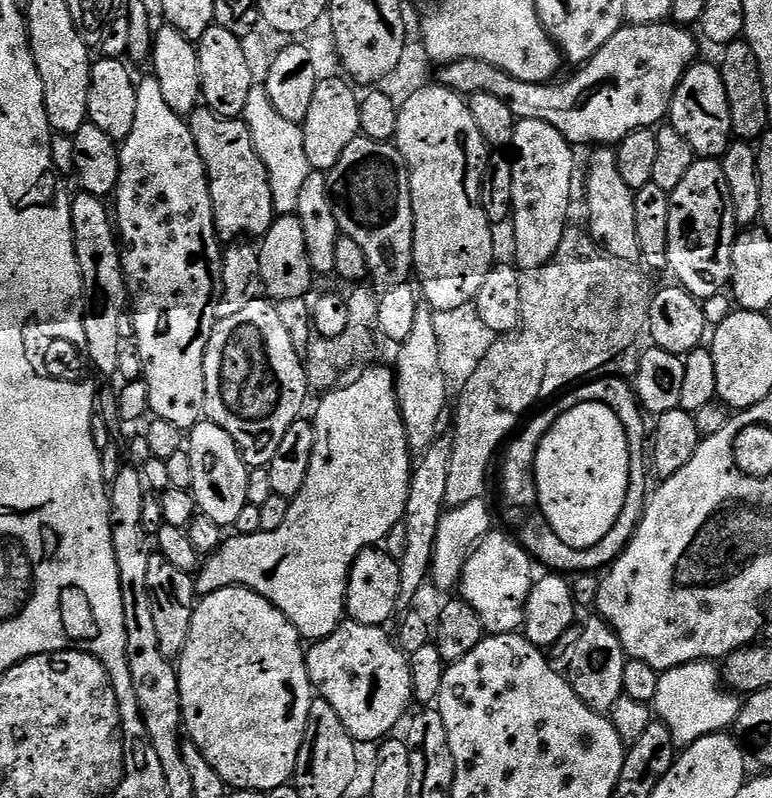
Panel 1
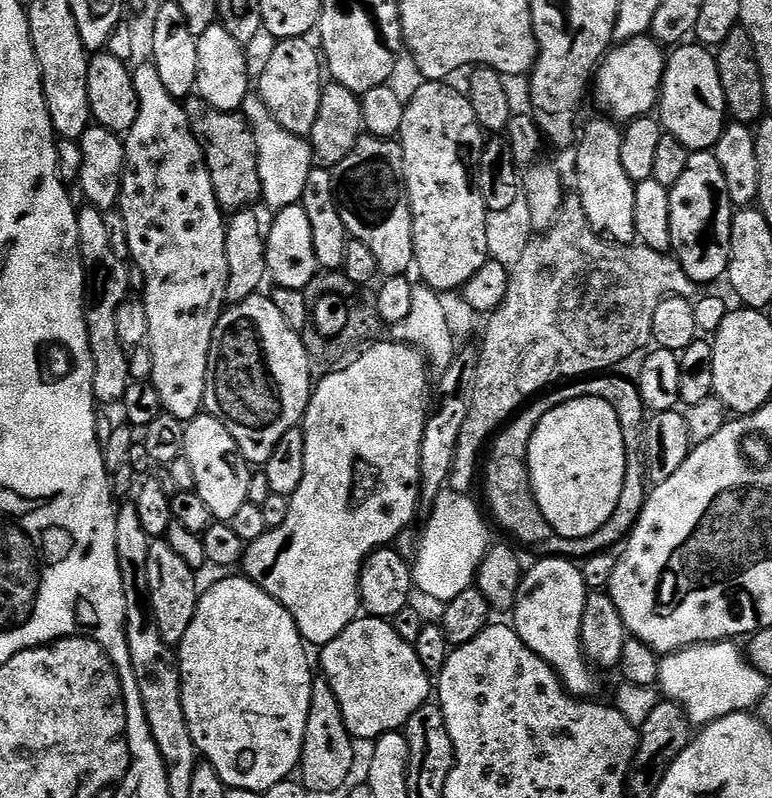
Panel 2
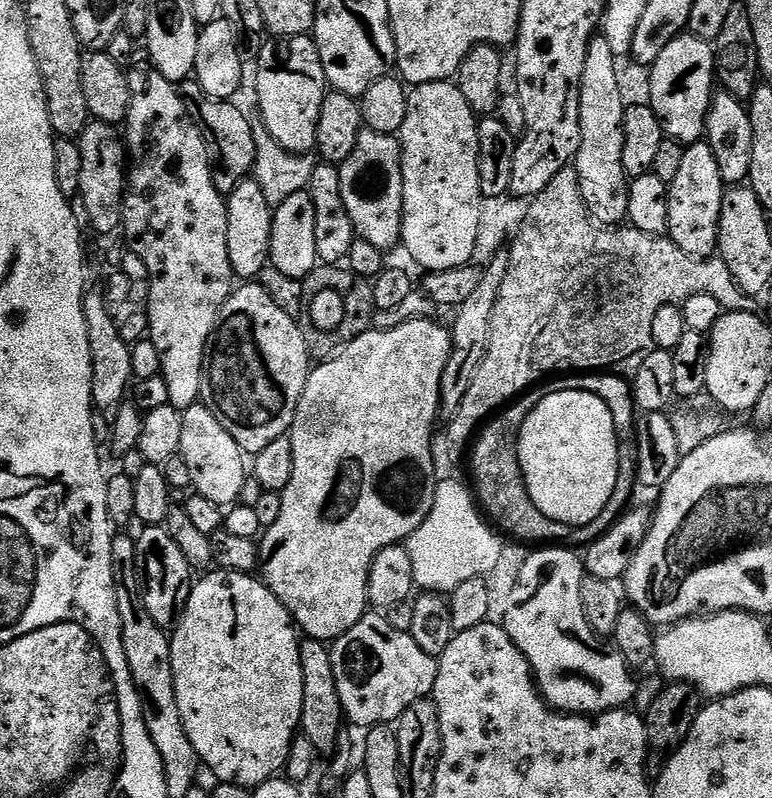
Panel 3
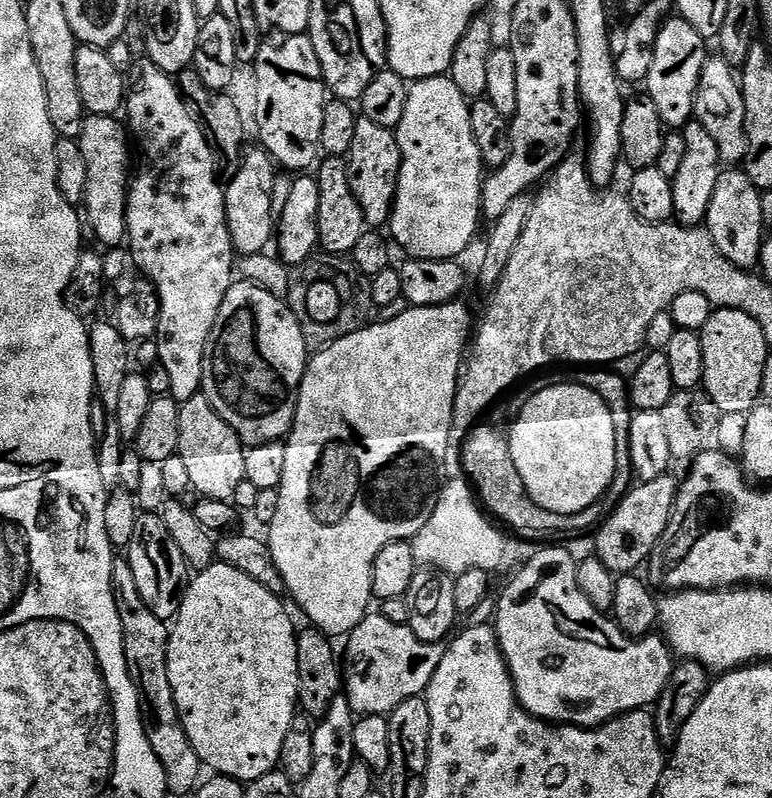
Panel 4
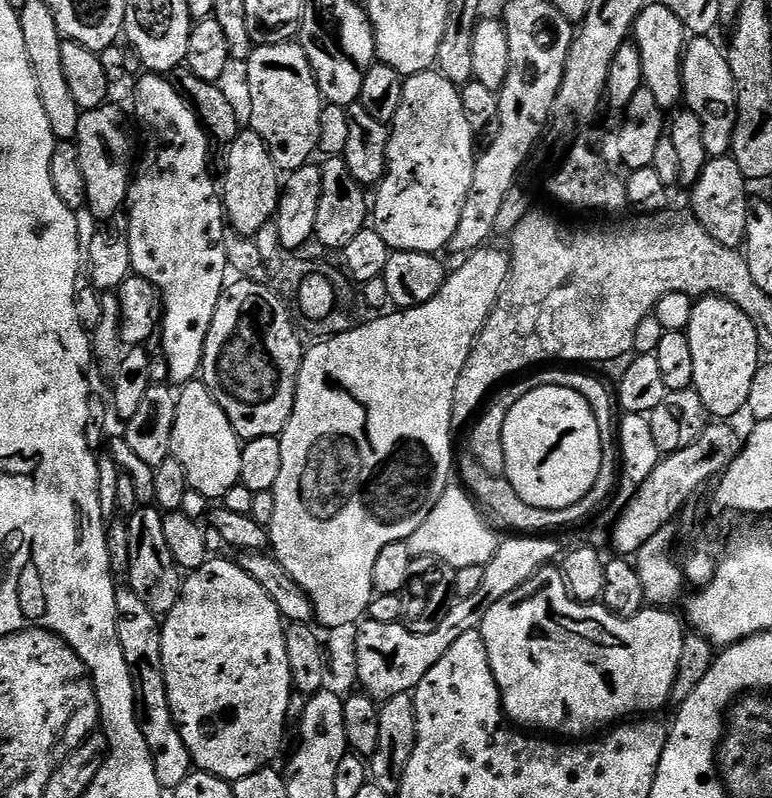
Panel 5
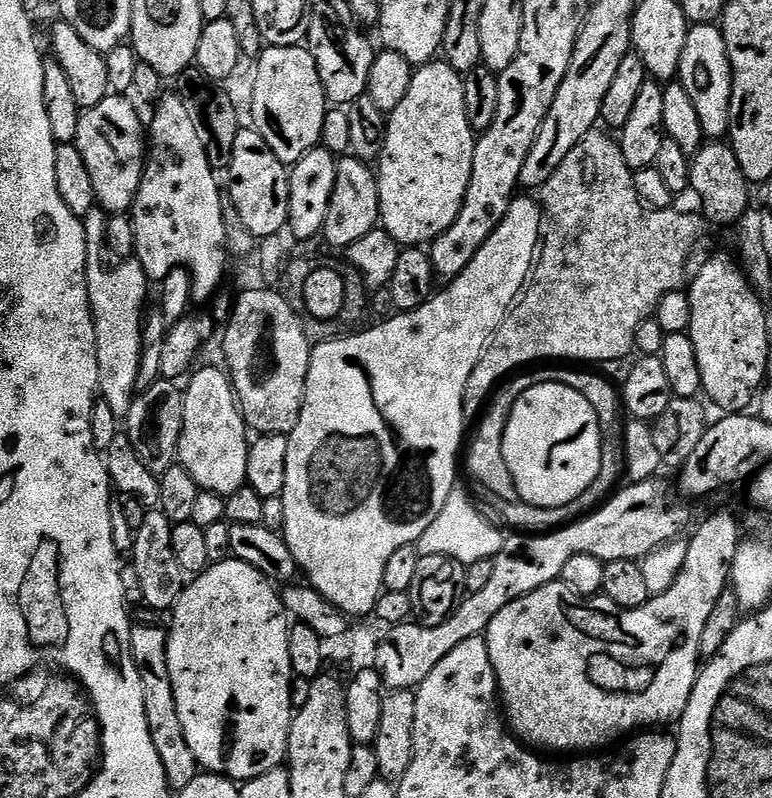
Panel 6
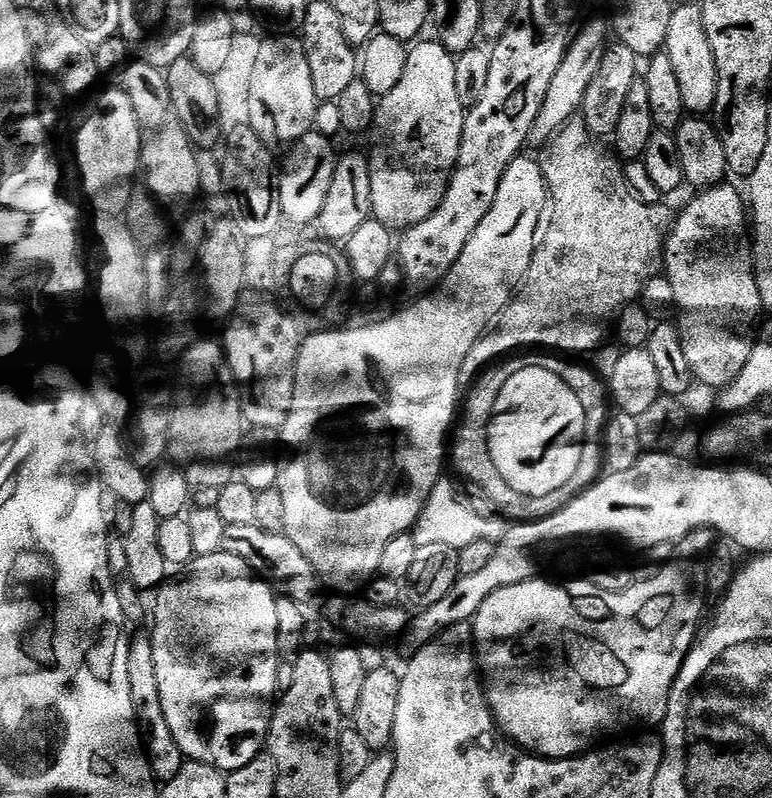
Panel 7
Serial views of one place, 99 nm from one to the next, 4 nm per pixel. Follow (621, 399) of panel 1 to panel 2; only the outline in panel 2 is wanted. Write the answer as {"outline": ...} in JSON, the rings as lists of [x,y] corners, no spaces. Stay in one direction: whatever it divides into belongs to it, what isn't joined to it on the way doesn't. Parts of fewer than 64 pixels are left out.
{"outline":[[[592,374],[587,378],[573,378],[563,381],[564,404],[571,400],[577,400],[583,396],[597,396],[610,406],[614,406],[614,414],[618,414],[618,426],[622,426],[622,442],[626,442],[626,458],[631,462],[626,482],[622,482],[622,494],[618,497],[618,506],[614,506],[614,514],[606,526],[602,526],[604,532],[620,532],[620,542],[627,541],[632,533],[632,527],[638,522],[638,518],[644,509],[644,501],[648,499],[650,491],[644,474],[644,426],[646,423],[646,409],[644,400],[640,397],[640,389],[631,379],[620,377],[617,374]]]}

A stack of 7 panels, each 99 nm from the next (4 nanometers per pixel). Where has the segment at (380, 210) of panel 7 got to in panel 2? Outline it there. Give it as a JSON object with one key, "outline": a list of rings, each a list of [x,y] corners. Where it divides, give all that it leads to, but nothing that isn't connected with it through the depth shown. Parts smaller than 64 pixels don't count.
{"outline":[[[424,82],[421,88],[413,94],[412,100],[407,101],[404,117],[402,118],[402,126],[398,143],[400,146],[400,155],[404,157],[404,186],[408,190],[408,205],[412,211],[412,242],[415,271],[420,271],[419,279],[433,289],[433,291],[443,294],[445,292],[456,292],[463,289],[466,282],[470,282],[470,278],[474,278],[474,274],[478,270],[482,270],[482,266],[489,260],[487,248],[487,218],[489,211],[485,208],[482,195],[476,192],[476,168],[479,166],[479,158],[482,154],[486,143],[486,133],[480,127],[478,118],[474,118],[474,106],[470,106],[467,95],[463,91],[455,92],[449,85],[444,82]]]}

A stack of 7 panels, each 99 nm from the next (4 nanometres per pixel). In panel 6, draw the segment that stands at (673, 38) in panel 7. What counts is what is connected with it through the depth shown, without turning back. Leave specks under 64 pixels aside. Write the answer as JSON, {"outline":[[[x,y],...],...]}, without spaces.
{"outline":[[[696,22],[688,29],[684,48],[680,51],[678,83],[690,94],[690,102],[698,112],[700,131],[708,138],[724,138],[728,135],[728,107],[732,101],[732,67],[728,61],[728,51],[724,45],[723,31],[712,22]]]}

